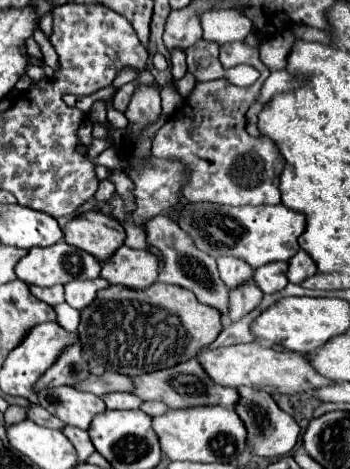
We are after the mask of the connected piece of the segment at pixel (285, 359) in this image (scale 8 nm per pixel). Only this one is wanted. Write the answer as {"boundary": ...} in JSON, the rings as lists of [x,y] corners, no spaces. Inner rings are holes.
{"boundary":[[[258,340],[250,344],[236,344],[226,348],[204,348],[198,354],[198,362],[206,370],[206,374],[220,386],[252,386],[258,390],[266,390],[270,394],[294,394],[294,392],[308,392],[320,386],[328,386],[332,380],[320,376],[306,360],[306,354],[296,352],[276,352],[268,346],[262,346]]]}

